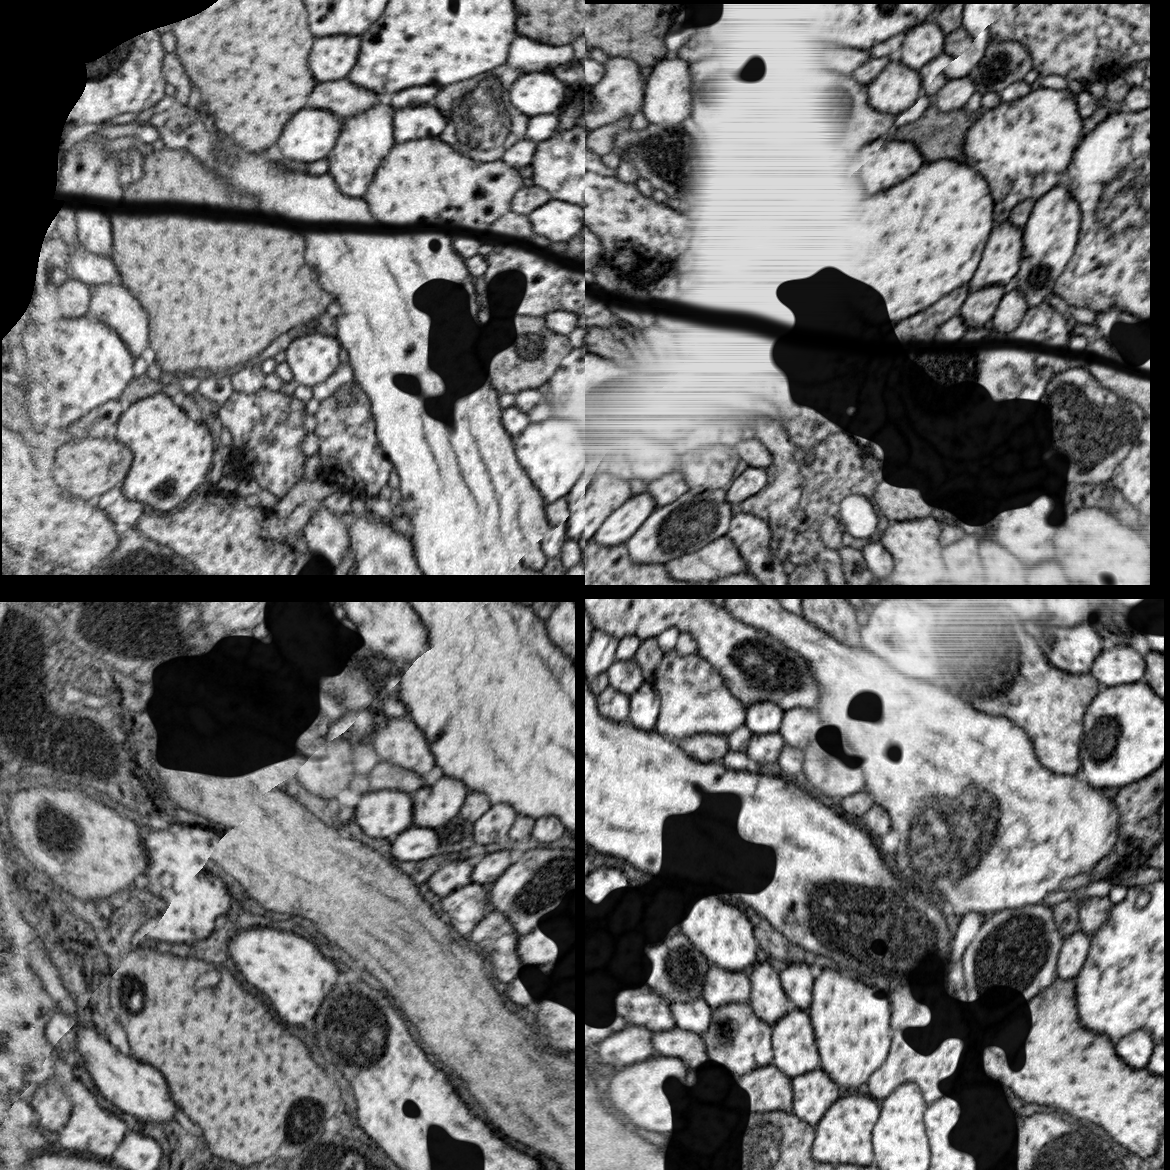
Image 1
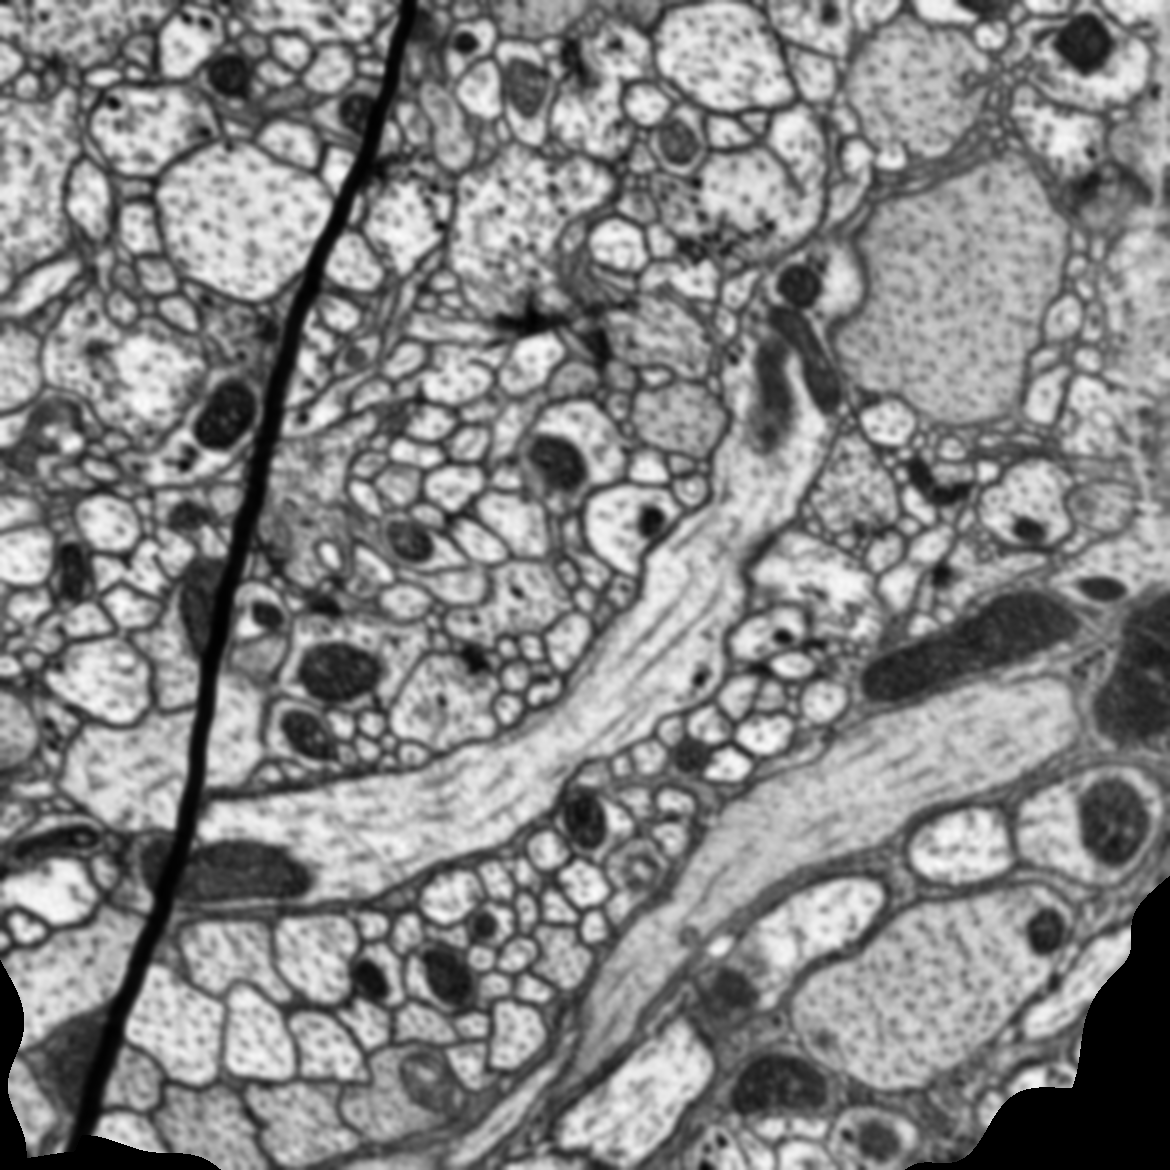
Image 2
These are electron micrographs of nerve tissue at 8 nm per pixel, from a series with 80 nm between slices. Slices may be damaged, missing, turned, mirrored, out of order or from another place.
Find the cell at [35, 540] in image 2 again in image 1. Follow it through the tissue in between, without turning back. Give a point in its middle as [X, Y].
[1097, 549]

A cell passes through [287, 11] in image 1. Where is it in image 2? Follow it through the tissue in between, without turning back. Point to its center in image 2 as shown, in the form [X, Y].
[908, 82]

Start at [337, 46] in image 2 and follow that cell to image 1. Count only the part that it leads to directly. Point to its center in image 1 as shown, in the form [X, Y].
[893, 89]

